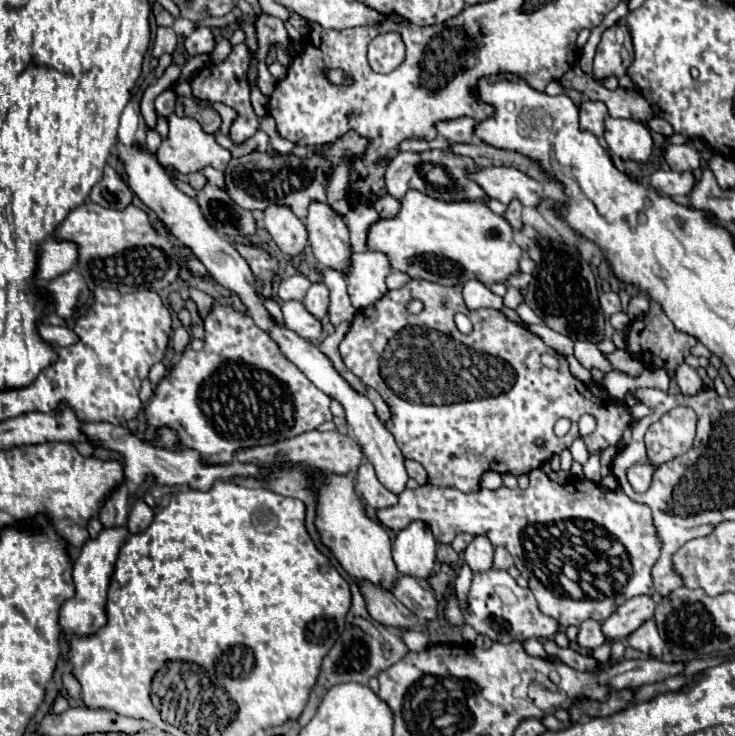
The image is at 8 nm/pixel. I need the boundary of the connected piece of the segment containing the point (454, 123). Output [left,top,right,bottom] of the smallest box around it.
[436,118,478,144]

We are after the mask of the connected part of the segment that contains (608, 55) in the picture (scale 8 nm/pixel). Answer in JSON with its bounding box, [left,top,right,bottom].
[592,26,634,82]

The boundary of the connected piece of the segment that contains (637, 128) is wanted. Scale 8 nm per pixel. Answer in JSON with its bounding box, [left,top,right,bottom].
[604,116,652,162]

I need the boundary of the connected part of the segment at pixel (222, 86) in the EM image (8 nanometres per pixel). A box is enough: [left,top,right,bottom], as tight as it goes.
[190,44,258,138]

